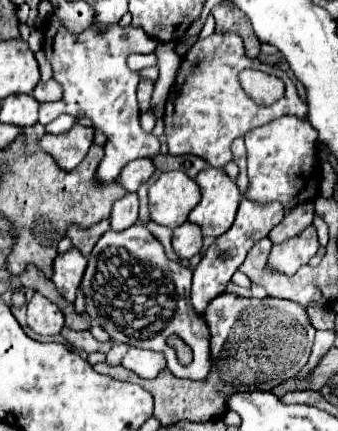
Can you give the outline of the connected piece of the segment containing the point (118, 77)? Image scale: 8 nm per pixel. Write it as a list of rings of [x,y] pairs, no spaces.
[[[48,21],[44,27],[44,53],[52,65],[54,79],[62,85],[64,97],[54,103],[40,105],[40,123],[46,125],[54,121],[58,115],[72,115],[72,117],[88,117],[92,123],[104,131],[108,143],[104,145],[106,155],[98,165],[96,181],[110,183],[116,181],[122,167],[128,161],[140,157],[154,157],[160,153],[160,141],[152,133],[144,133],[138,115],[140,107],[136,101],[136,85],[140,81],[140,73],[132,71],[126,63],[128,55],[132,53],[152,53],[158,41],[146,35],[140,27],[128,25],[120,27],[106,27],[106,31],[98,31],[98,27],[90,25],[82,33],[66,33],[64,25],[58,21]]]

